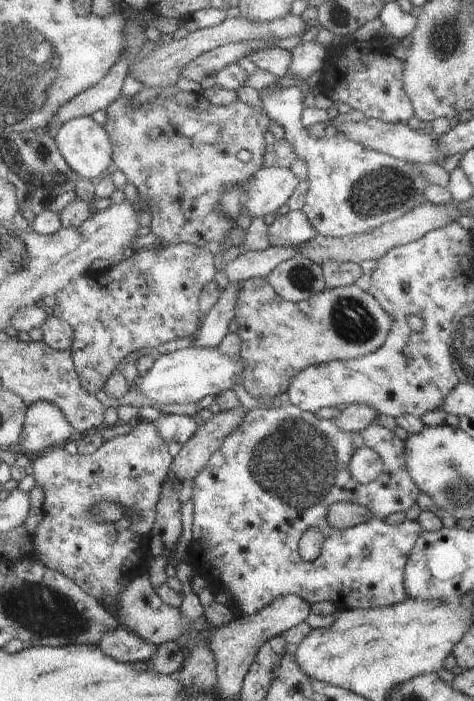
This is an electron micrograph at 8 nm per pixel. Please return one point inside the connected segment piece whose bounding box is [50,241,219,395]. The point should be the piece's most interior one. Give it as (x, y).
(109, 324)

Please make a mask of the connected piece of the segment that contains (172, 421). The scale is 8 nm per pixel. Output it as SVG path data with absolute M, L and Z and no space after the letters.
M163 414L153 424L155 424L159 436L165 442L168 442L168 444L178 442L184 445L193 438L193 435L199 430L201 423L194 416Z

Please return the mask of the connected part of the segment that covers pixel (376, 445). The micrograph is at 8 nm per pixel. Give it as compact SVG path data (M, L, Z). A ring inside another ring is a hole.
M293 403L289 406L281 404L280 407L271 407L269 409L254 408L248 411L247 416L245 416L245 422L241 426L238 426L235 432L231 432L225 438L223 446L211 455L209 466L199 476L193 478L192 481L190 498L194 505L193 526L192 541L191 546L189 546L187 561L193 567L195 573L209 577L212 581L217 581L224 588L229 588L231 594L233 594L233 598L235 598L235 604L232 608L237 611L241 610L241 614L257 614L260 610L269 606L276 598L289 595L300 596L310 605L323 602L323 600L330 600L335 605L337 611L355 608L365 608L365 610L369 610L369 608L385 608L385 606L401 604L401 602L405 602L405 600L410 598L410 596L407 596L407 590L405 590L405 570L411 553L414 552L415 546L418 545L418 540L423 536L424 531L421 528L421 524L416 520L405 520L398 525L387 524L387 516L391 516L393 512L405 512L409 510L414 503L418 502L419 495L422 492L419 490L419 486L413 482L413 478L411 478L409 470L407 470L407 462L405 462L405 441L401 440L399 436L395 436L392 430L373 423L369 428L361 430L361 432L345 432L345 430L339 428L336 419L317 418L316 413L305 411ZM365 447L377 450L384 460L383 474L369 484L361 484L349 470L349 462L351 462L353 455L359 449ZM341 502L355 503L359 506L370 508L373 513L373 518L369 522L365 522L365 524L359 524L348 529L339 530L338 528L333 528L329 524L329 520L327 520L329 506ZM309 528L317 528L325 536L323 552L313 563L308 562L302 557L299 548L301 538Z

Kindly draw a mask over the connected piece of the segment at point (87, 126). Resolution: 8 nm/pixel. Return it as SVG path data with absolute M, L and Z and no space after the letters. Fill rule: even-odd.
M91 116L76 118L67 124L60 124L54 138L71 168L81 178L98 180L107 173L107 168L114 164L114 143L110 134L105 130L104 125L95 122Z

